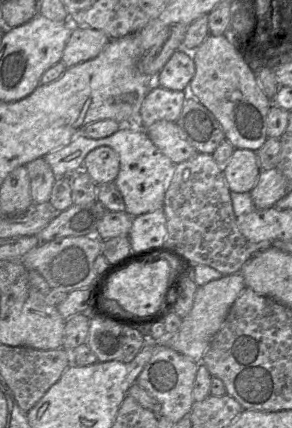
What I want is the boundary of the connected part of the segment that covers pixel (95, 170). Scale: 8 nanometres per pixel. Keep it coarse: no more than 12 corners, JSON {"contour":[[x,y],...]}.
{"contour":[[109,146],[91,150],[82,165],[96,184],[114,182],[119,155]]}

